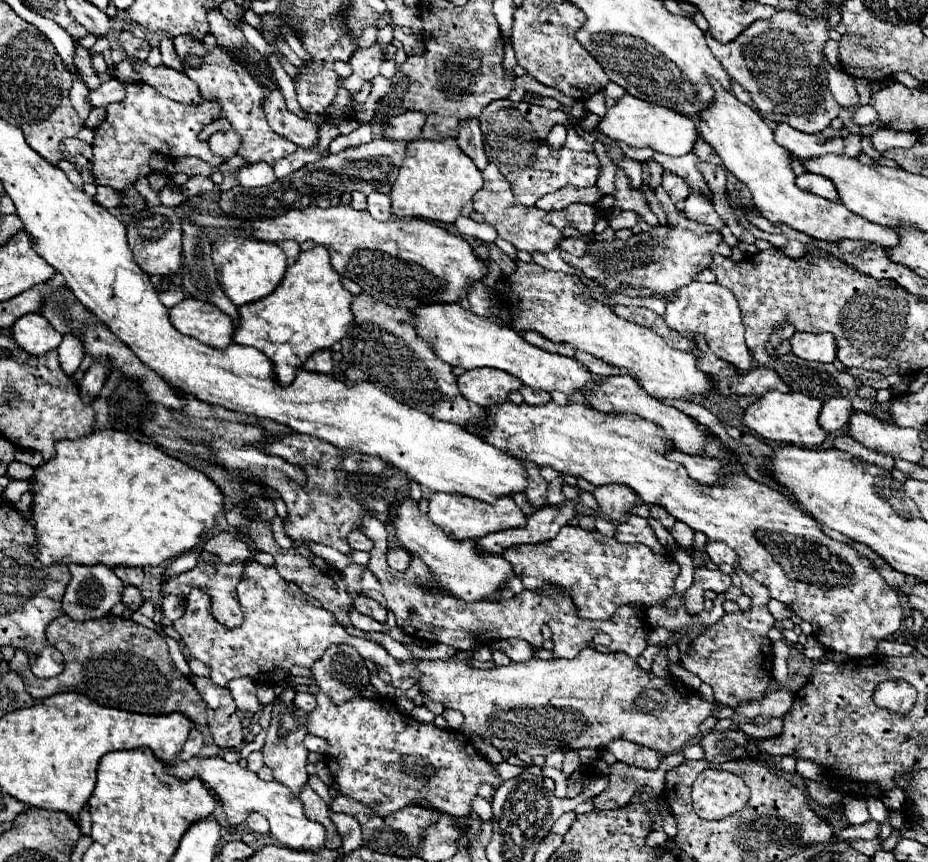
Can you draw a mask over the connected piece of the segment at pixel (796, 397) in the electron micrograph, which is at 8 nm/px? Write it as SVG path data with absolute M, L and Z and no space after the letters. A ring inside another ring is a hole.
M767 391L759 397L759 401L747 407L743 423L757 435L771 441L783 441L783 443L793 443L803 447L821 447L821 443L827 439L827 431L817 421L821 407L823 407L823 401L801 393Z

